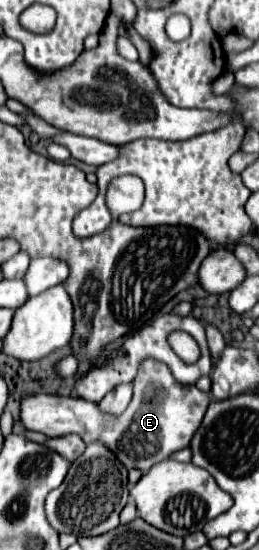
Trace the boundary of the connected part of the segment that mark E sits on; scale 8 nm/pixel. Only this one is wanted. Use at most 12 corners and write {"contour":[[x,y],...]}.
{"contour":[[145,358],[123,416],[21,398],[27,430],[103,440],[129,470],[189,446],[209,402]]}

